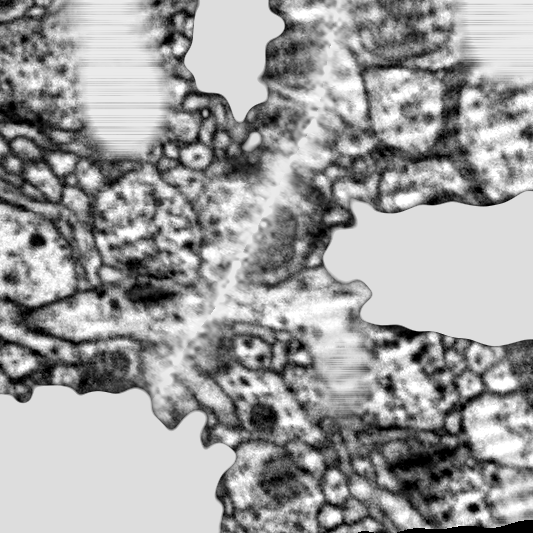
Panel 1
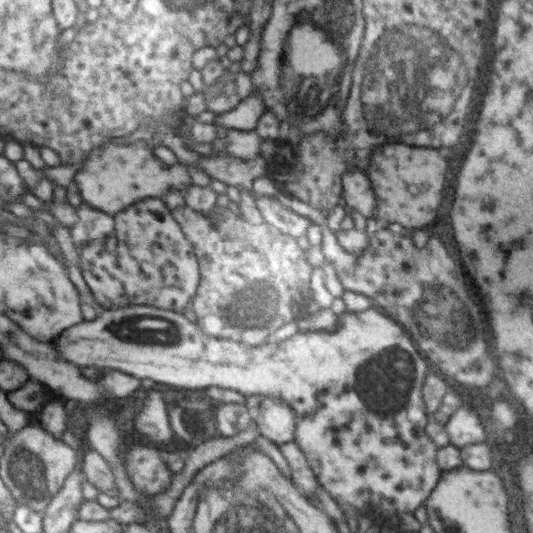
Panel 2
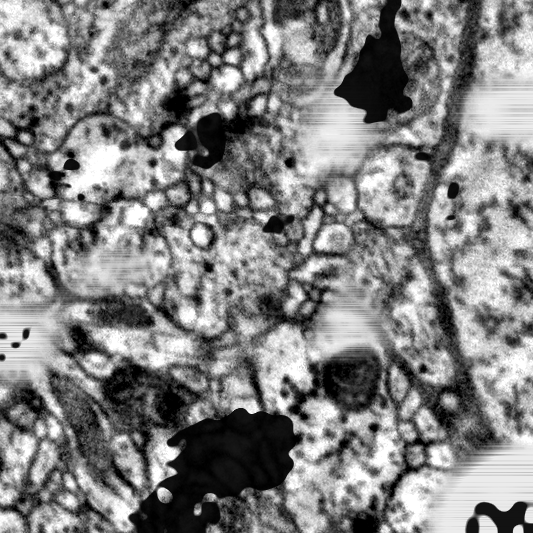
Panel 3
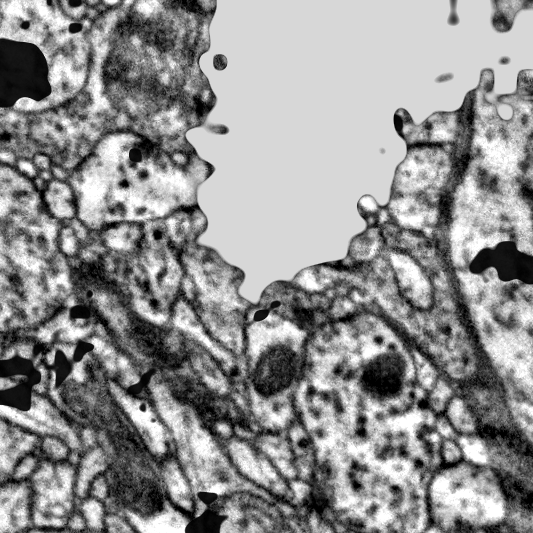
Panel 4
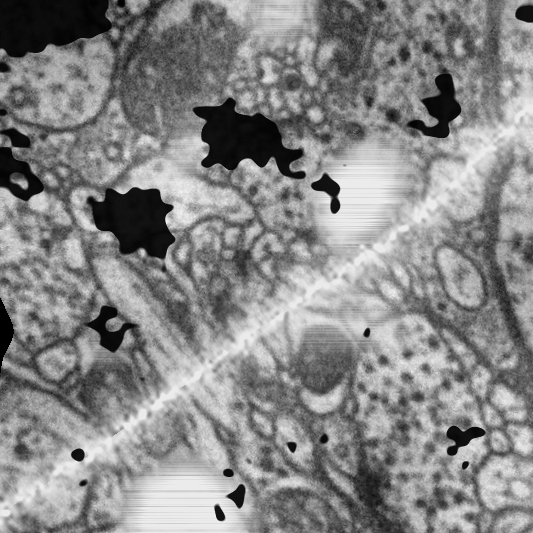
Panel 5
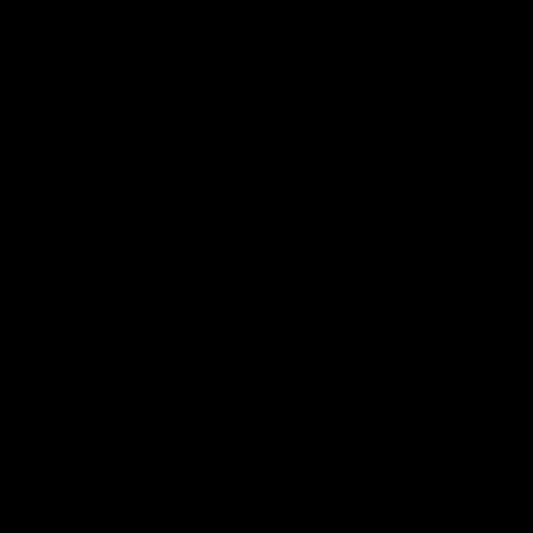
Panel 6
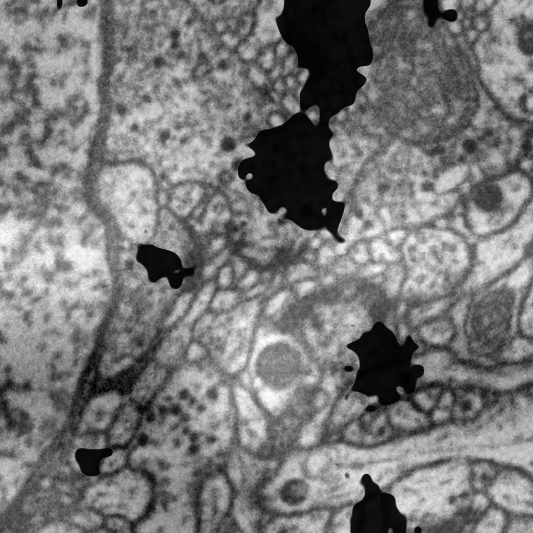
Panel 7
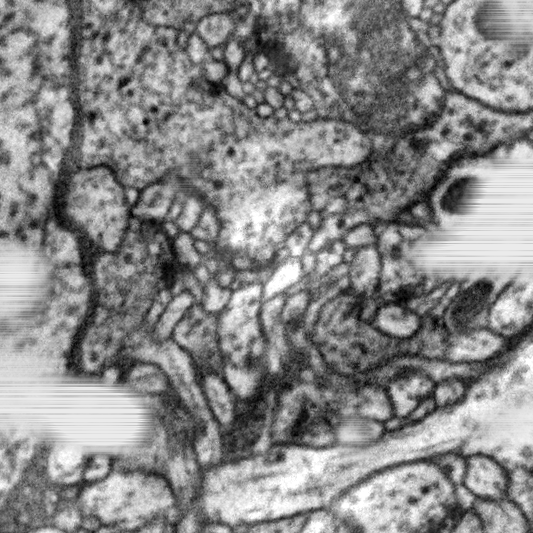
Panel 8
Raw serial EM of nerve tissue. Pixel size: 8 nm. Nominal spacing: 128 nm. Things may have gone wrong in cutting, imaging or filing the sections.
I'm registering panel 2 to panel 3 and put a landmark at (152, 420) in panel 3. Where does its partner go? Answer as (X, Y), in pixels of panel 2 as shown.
(186, 434)

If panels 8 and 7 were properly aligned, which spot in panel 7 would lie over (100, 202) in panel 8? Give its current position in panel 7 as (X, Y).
(128, 195)

